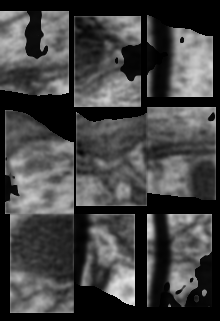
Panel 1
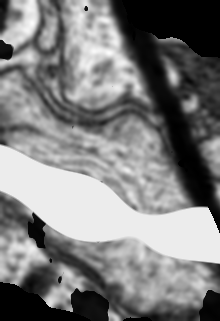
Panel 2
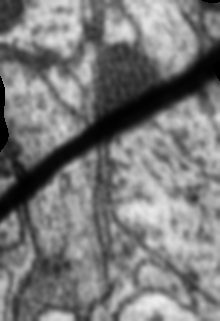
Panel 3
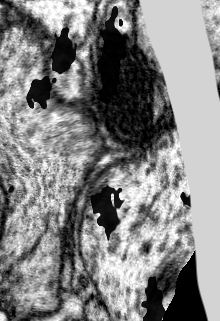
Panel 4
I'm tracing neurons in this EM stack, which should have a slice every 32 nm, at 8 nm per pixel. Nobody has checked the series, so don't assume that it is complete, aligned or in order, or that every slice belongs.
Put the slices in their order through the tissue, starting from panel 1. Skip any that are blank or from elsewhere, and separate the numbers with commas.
1, 3, 2, 4

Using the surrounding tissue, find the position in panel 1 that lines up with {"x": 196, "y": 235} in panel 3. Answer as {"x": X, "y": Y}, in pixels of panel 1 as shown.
{"x": 182, "y": 69}

